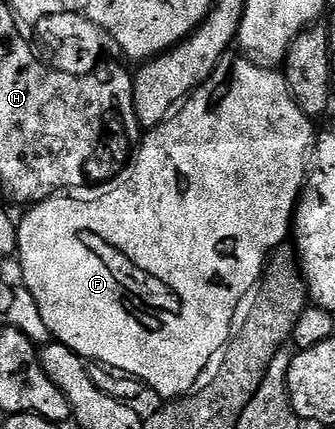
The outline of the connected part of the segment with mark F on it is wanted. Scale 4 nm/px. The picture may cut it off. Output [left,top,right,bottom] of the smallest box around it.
[16,55,316,399]

